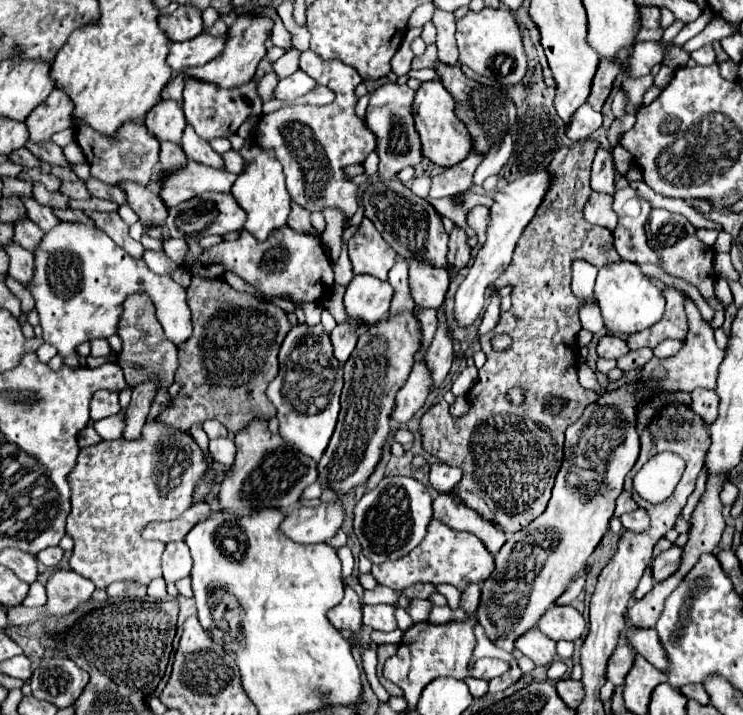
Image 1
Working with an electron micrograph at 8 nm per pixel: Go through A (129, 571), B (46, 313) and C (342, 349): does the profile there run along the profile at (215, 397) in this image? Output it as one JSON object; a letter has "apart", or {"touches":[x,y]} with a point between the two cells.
{"A":{"touches":[170,427]},"B":{"touches":[191,319]},"C":"apart"}

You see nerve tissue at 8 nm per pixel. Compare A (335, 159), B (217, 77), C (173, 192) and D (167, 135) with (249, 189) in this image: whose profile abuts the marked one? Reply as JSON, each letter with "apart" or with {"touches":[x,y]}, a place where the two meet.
{"A":{"touches":[278,162]},"B":"apart","C":{"touches":[233,183]},"D":"apart"}

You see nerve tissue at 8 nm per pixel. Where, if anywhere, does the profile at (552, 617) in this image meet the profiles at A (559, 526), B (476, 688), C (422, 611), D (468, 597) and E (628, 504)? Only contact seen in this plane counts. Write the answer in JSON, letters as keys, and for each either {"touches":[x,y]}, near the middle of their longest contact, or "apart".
{"A":{"touches":[543,614]},"B":"apart","C":"apart","D":"apart","E":"apart"}

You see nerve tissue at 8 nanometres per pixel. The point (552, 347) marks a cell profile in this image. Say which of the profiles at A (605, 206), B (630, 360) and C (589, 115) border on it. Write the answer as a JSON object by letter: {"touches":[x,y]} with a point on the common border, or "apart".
{"A":{"touches":[590,221]},"B":"apart","C":{"touches":[582,140]}}

